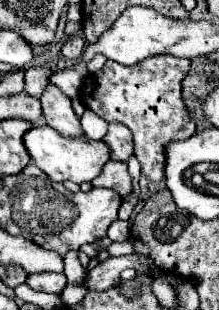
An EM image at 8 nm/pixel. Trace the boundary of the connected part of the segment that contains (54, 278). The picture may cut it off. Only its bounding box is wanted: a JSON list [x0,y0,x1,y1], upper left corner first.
[27,273,67,293]

